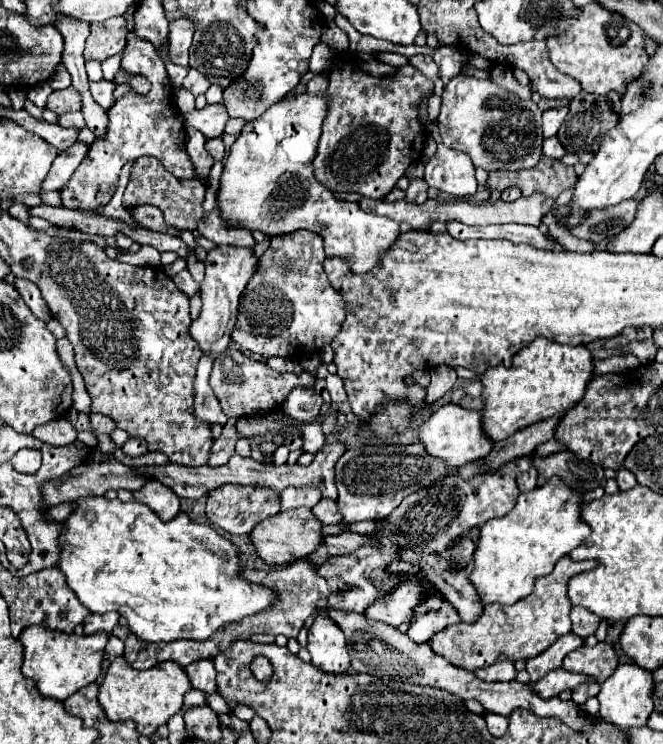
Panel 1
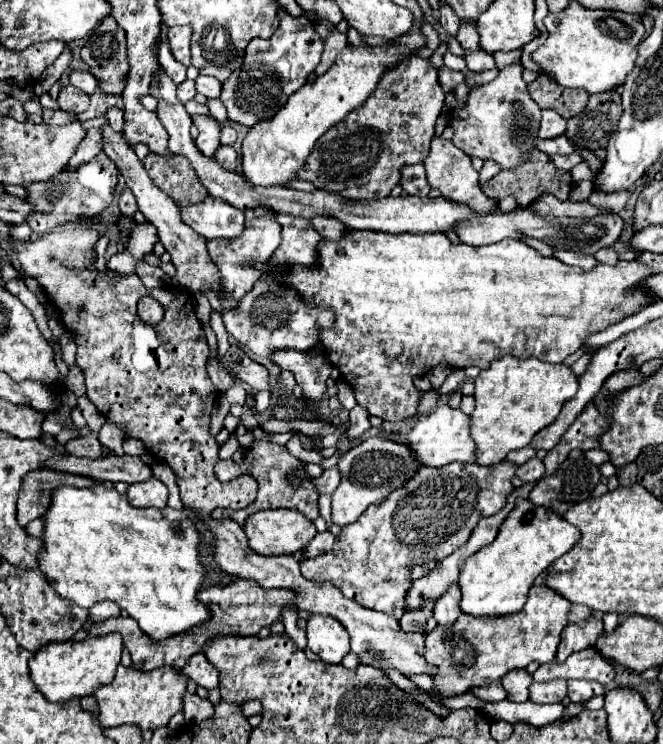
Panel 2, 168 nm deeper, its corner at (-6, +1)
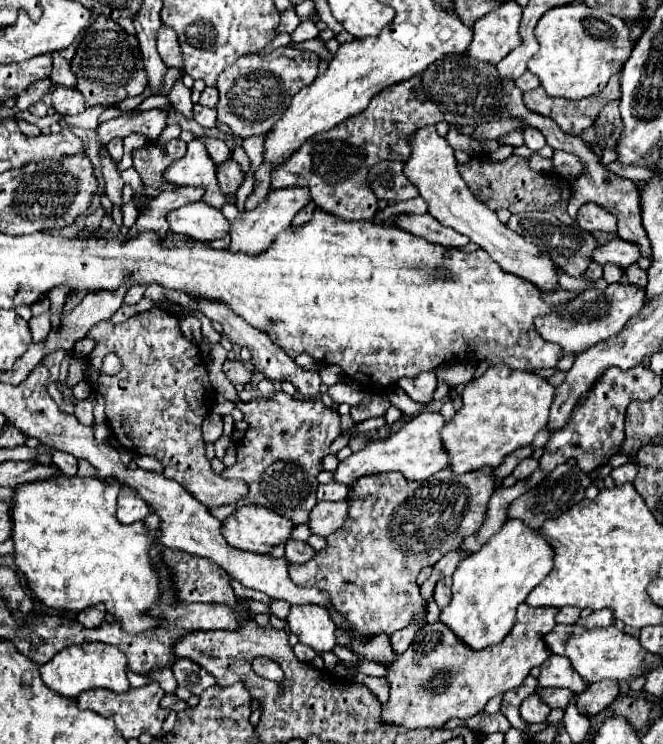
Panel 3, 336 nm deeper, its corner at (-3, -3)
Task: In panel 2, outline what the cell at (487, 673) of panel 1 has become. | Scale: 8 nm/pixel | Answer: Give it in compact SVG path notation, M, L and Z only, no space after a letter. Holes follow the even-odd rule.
M512 670L502 678L501 684L506 692L510 692L508 700L524 702L528 698L528 686L532 684L532 676L526 670Z

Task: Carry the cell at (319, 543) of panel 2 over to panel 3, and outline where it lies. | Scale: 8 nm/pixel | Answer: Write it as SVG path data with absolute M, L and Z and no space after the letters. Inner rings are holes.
M289 540L285 544L285 558L291 564L303 564L307 560L311 560L315 556L315 550L307 544L307 542L299 542L299 540Z

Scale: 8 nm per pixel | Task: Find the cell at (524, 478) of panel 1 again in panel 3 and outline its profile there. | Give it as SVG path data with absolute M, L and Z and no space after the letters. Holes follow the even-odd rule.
M533 456L531 458L525 458L525 460L521 460L517 464L517 468L513 470L513 476L517 480L525 480L525 478L529 478L529 474L533 474L537 470L537 466L539 466L539 462Z

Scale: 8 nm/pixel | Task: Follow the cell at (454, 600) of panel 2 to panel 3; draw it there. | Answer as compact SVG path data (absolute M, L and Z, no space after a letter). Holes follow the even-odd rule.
M449 576L447 578L441 578L437 582L433 598L435 598L435 602L437 602L439 608L445 608L449 604L449 600L451 600L451 578Z

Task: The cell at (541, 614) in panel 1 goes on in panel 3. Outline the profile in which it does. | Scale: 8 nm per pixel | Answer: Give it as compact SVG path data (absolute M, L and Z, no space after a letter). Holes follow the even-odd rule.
M525 602L519 604L513 630L499 644L483 650L465 646L441 622L425 624L415 634L411 646L389 664L387 680L391 682L391 696L383 706L383 722L405 728L443 728L451 718L469 718L481 712L489 698L521 686L529 670L549 658L551 650L543 638L557 626L557 612L559 608L553 606L533 608Z

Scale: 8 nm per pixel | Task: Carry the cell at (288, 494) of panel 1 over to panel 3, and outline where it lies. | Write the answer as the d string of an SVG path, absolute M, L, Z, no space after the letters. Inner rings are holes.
M423 410L419 416L411 418L399 432L391 434L387 440L371 442L361 452L355 452L347 460L343 460L333 472L333 480L351 488L351 484L365 474L379 474L391 470L401 472L407 480L425 480L431 474L449 466L449 454L445 454L445 446L441 444L441 428L445 424L447 422L439 412Z

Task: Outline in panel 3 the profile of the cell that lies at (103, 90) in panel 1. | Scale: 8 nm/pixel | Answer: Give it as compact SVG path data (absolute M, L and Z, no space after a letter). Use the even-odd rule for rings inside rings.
M53 52L53 72L51 72L51 80L55 84L65 86L65 88L77 88L77 76L73 74L69 62L65 58L61 58L57 52Z

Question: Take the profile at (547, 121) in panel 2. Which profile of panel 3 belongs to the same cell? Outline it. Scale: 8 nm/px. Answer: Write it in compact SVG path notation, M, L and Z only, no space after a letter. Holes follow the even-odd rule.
M527 128L525 130L525 146L531 148L531 150L539 150L543 148L547 142L545 142L545 136L541 136L541 132L537 132L535 128Z

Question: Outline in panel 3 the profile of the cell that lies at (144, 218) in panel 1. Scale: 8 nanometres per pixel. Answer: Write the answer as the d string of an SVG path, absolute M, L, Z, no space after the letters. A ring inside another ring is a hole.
M101 152L101 166L105 174L105 194L115 206L123 206L123 180L117 166L109 160L107 152Z

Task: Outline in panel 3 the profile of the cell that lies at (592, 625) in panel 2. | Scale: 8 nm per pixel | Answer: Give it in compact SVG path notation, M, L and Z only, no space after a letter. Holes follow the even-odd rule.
M605 608L605 610L597 610L593 612L591 616L587 618L581 618L577 622L577 626L583 626L583 628L607 628L613 624L613 610Z

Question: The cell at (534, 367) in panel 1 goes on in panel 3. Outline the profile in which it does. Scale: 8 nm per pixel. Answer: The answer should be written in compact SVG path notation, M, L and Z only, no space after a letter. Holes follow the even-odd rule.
M495 364L487 368L481 378L469 382L461 392L461 398L461 410L441 430L443 446L451 456L451 468L459 474L485 466L497 468L507 454L529 446L535 434L547 426L555 386L537 374Z

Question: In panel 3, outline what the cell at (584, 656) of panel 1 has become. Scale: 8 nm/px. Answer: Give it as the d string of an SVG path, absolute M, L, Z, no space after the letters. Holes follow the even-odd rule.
M549 656L543 664L541 664L541 674L539 674L539 688L569 688L575 694L581 694L589 688L589 684L585 684L585 680L581 680L581 676L577 676L575 668L569 664L569 660L565 660L563 656Z

